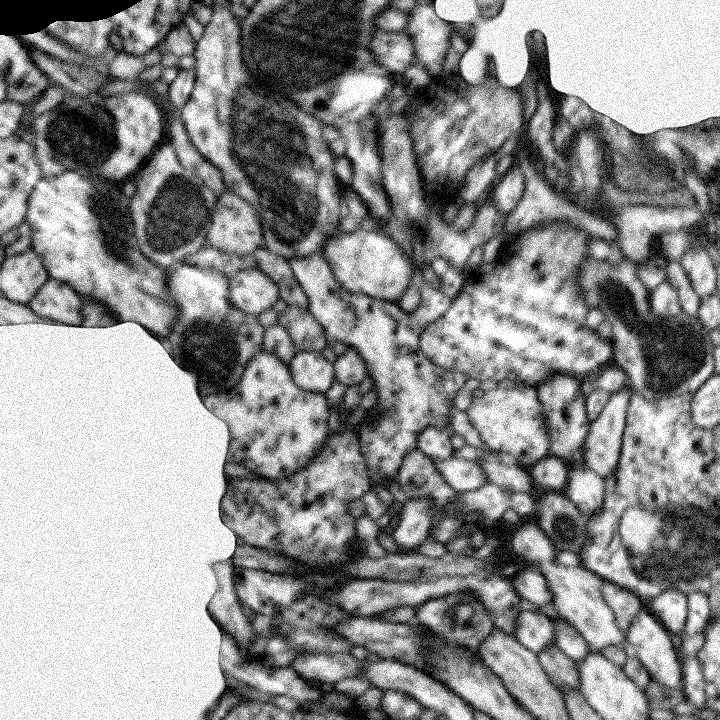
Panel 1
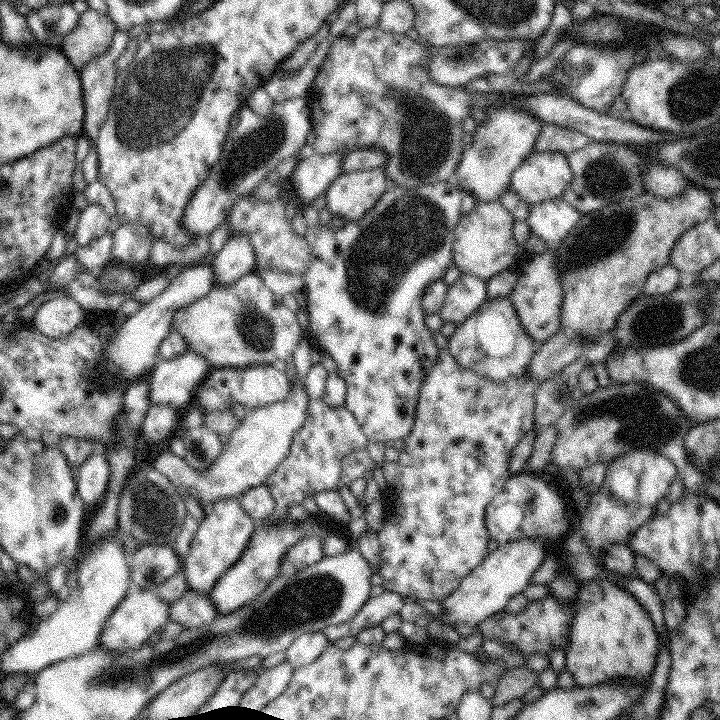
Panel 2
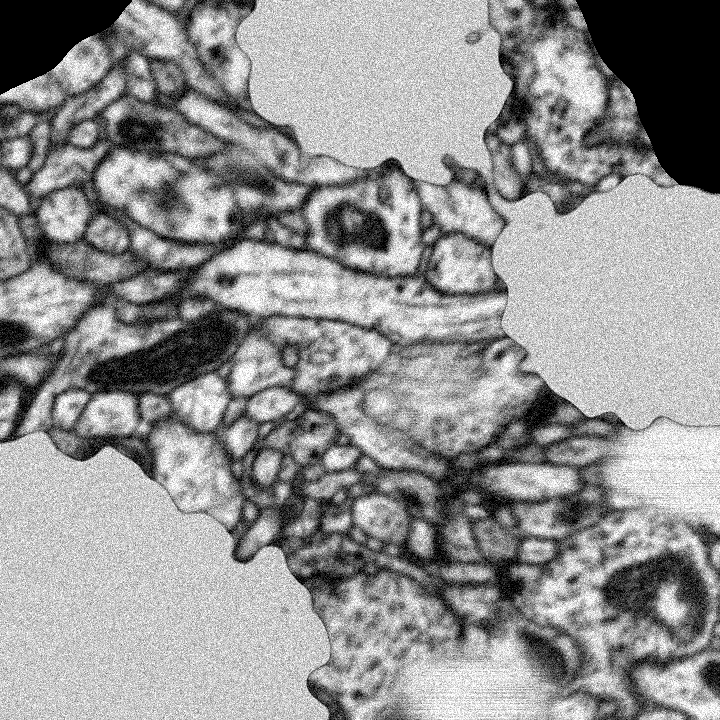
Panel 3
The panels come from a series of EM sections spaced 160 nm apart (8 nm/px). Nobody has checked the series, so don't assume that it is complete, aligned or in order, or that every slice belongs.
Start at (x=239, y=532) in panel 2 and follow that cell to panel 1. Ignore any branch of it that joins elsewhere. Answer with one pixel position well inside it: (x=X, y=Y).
(x=535, y=630)

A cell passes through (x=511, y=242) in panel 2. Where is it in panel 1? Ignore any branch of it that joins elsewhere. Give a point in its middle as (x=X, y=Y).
(x=305, y=333)

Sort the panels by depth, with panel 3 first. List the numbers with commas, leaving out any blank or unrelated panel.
3, 1, 2

